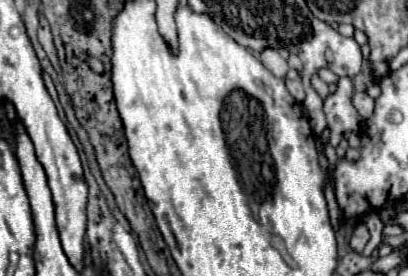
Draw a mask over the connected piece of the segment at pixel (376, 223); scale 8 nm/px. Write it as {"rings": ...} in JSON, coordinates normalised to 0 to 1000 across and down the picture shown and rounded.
{"rings":[[[909,768],[904,775],[904,790],[900,790],[900,826],[904,826],[904,841],[909,841],[909,870],[904,870],[904,884],[900,884],[900,899],[895,899],[895,928],[909,928],[909,913],[934,884],[934,833],[939,833],[939,804],[929,797],[929,783],[924,783],[924,768]]]}

